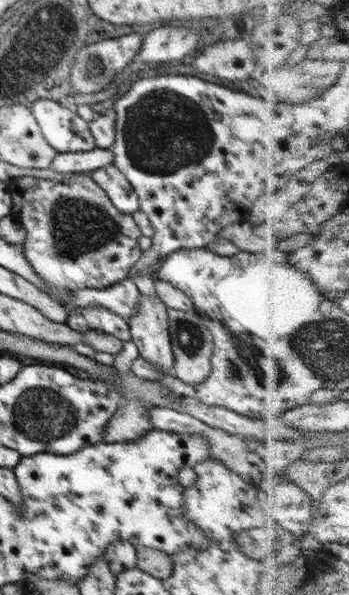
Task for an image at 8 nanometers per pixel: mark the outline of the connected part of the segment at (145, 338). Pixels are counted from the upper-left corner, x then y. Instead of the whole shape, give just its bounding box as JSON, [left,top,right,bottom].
[128,295,175,375]

